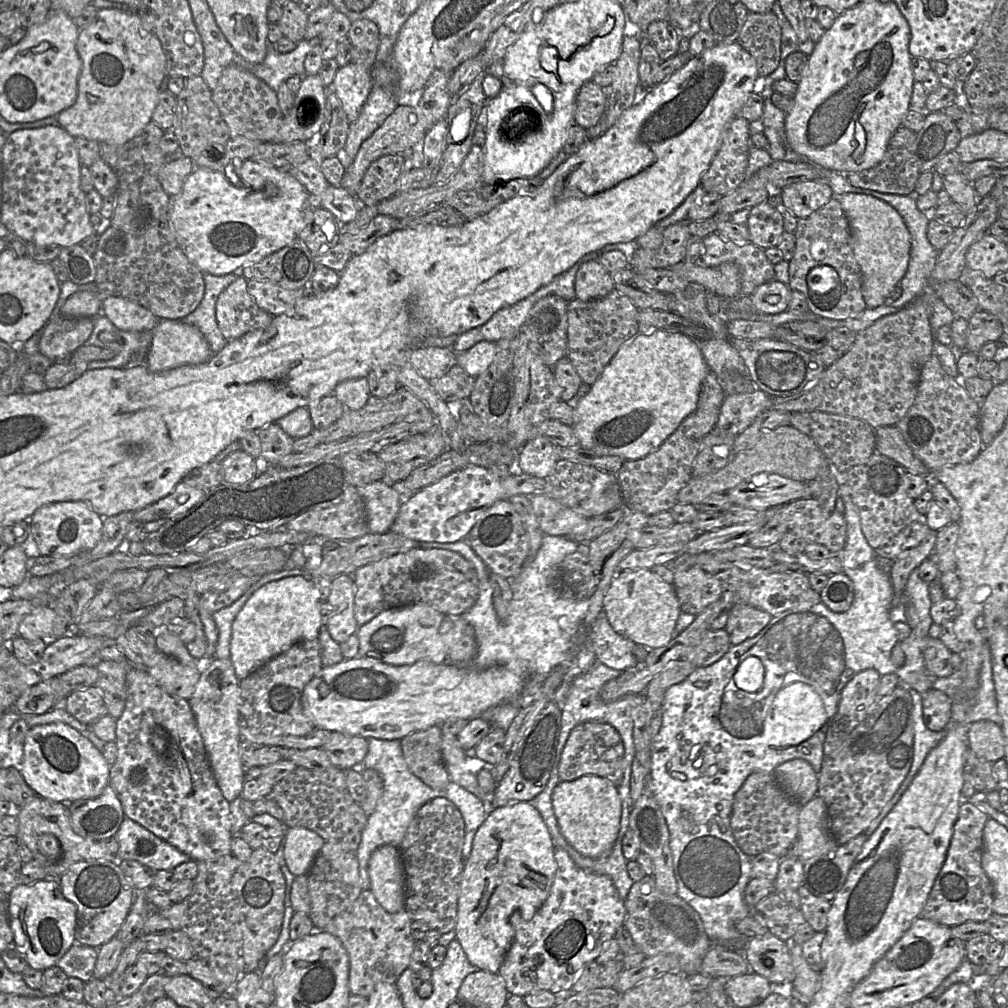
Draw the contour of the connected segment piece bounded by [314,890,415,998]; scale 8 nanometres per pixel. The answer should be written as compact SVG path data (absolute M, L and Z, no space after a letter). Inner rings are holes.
M362 890L358 898L324 929L314 931L326 931L340 939L349 956L350 992L368 998L378 983L395 984L402 972L409 968L415 944L411 922L405 908L389 913L377 902L371 890Z

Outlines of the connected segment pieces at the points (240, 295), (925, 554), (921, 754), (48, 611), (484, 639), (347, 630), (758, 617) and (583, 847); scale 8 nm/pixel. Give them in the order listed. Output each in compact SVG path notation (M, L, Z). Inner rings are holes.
M239 275L221 292L216 303L216 320L228 342L267 327L273 318L256 304L248 292L247 281Z
M930 531L918 546L905 551L899 558L891 562L892 606L896 606L898 610L901 610L903 604L905 604L905 588L910 573L923 561L930 558L934 552L936 533L935 531Z
M914 689L909 690L913 702L912 719L914 729L913 760L911 768L891 800L886 804L878 817L872 821L869 828L865 831L864 834L867 837L870 837L874 833L883 819L898 803L914 777L919 772L929 752L936 747L945 736L945 731L935 732L926 727L923 719L923 695Z
M49 605L38 607L22 620L18 636L30 642L41 639L49 645L56 640L54 639L56 617L55 610Z
M544 535L542 538L541 547L539 548L537 554L533 558L528 559L526 561L526 563L523 565L523 567L521 568L520 572L510 580L511 589L512 589L512 599L511 599L511 602L509 605L509 616L505 622L501 622L498 619L498 617L496 616L494 606L493 606L493 588L491 586L490 579L489 579L490 571L487 568L487 566L485 565L485 563L475 554L475 552L472 550L472 548L470 547L470 545L467 543L466 540L460 540L457 542L450 542L450 543L439 543L439 542L419 542L418 543L419 548L444 549L444 550L449 550L449 551L458 553L459 555L464 557L466 560L468 560L472 564L472 566L474 567L474 569L477 573L478 587L479 587L478 597L477 597L474 605L468 611L466 611L464 614L462 614L463 618L467 622L469 622L474 628L475 638L476 638L477 645L478 645L477 655L471 660L470 666L457 666L457 667L469 668L472 670L483 670L485 668L488 668L488 667L491 667L494 665L502 665L502 666L506 666L507 668L509 668L510 670L512 670L513 672L518 674L520 677L527 679L525 682L523 693L517 702L502 703L502 704L499 704L497 706L494 706L494 707L488 709L487 711L485 711L481 715L482 719L489 722L493 727L498 727L498 728L501 728L501 729L507 731L511 722L513 721L513 719L515 718L517 713L520 711L521 706L523 704L525 704L526 701L539 690L539 688L542 686L545 679L547 679L550 676L552 671L556 668L567 667L567 669L565 670L565 672L563 674L562 681L561 681L560 685L556 688L556 690L553 694L553 697L550 701L555 701L557 704L563 705L564 701L566 699L566 696L568 694L568 712L569 712L569 714L571 714L571 718L569 721L570 727L576 727L577 725L584 723L584 722L587 722L587 721L599 721L599 722L604 722L604 723L609 722L609 723L615 725L616 728L619 728L618 731L621 731L620 733L621 733L622 738L625 738L627 733L628 733L629 740L631 740L631 738L632 738L632 744L634 745L633 747L635 750L635 743L634 743L634 739L633 739L634 722L633 722L633 717L632 717L632 710L642 702L642 695L643 694L626 695L623 698L620 698L620 699L618 699L616 701L612 701L612 702L605 702L602 699L602 697L601 697L602 687L608 681L610 681L614 678L617 678L621 674L621 671L607 667L606 665L604 665L600 661L598 661L596 656L595 656L595 653L594 653L592 646L591 646L591 642L589 640L589 629L590 628L587 628L584 625L584 619L585 619L586 613L588 611L588 598L587 599L577 599L577 598L573 598L571 596L567 596L562 592L560 593L559 589L555 586L555 581L557 579L557 574L558 574L558 569L559 569L560 563L563 561L563 559L567 555L575 552L577 549L577 546L578 546L578 542L575 541L573 538L569 538L569 537L565 537L565 536Z
M351 575L332 578L327 603L330 617L325 624L331 637L339 644L345 642L359 628L354 616L355 584Z
M735 603L728 610L728 619L725 625L731 645L756 636L770 621L772 616L756 607Z
M583 775L572 781L560 782L553 790L552 803L562 835L577 852L593 859L610 853L620 830L622 803L618 786L604 777Z

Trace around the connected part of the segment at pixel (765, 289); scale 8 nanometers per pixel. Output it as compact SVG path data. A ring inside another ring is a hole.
M773 279L758 286L750 298L760 313L778 314L788 309L791 291L789 285Z

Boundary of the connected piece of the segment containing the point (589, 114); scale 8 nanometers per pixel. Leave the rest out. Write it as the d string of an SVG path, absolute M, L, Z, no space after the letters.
M585 82L577 92L574 109L574 123L589 129L602 117L607 103L606 89L594 83Z

